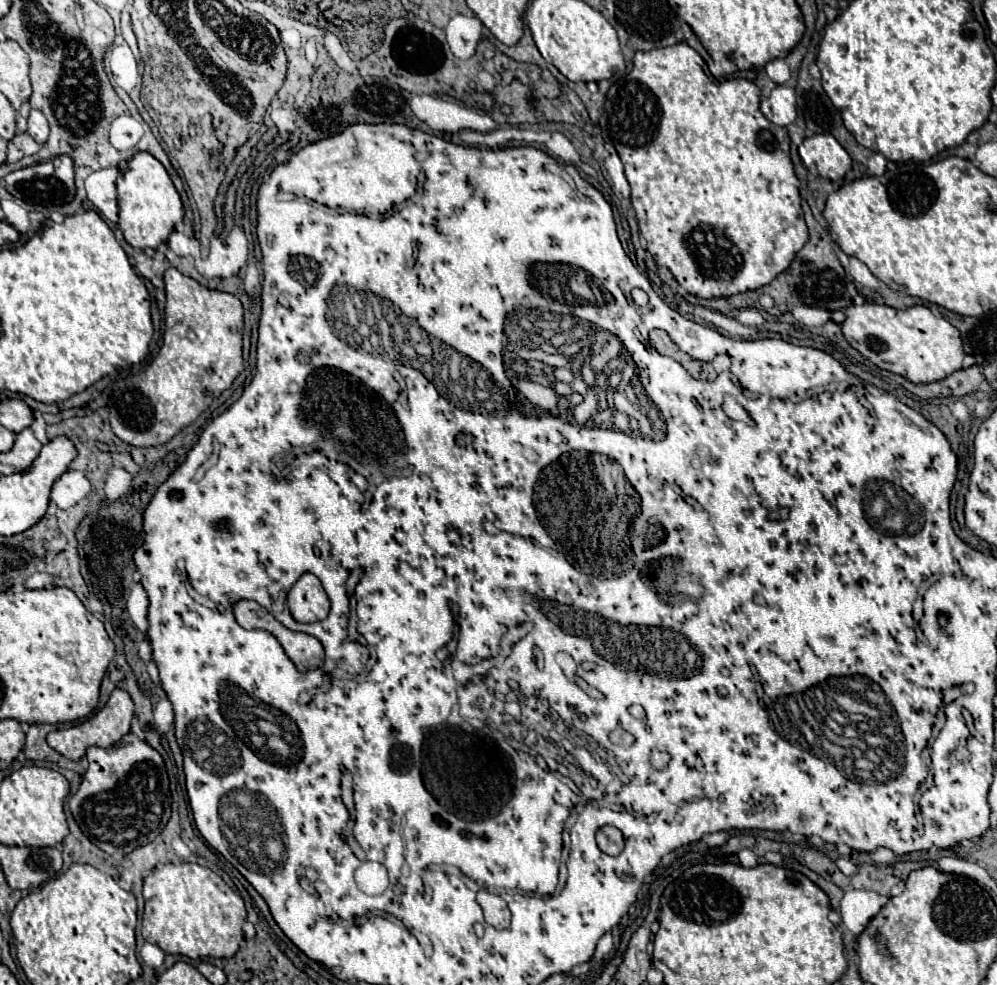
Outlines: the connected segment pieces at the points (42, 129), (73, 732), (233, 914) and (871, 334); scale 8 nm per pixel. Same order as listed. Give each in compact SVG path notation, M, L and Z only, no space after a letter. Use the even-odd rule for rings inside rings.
M32 110L30 118L28 118L28 134L38 142L44 144L48 140L48 120L44 118L44 114L40 110Z
M116 688L116 690L110 694L110 700L106 702L106 706L104 706L96 716L88 718L88 720L82 722L82 724L76 724L76 726L72 726L72 728L66 728L66 730L54 730L52 734L48 734L48 744L50 744L54 750L58 750L62 756L66 756L66 758L70 758L70 760L80 760L90 746L110 748L110 746L114 746L118 740L122 740L122 736L130 732L132 716L134 716L134 702L132 702L130 694L128 694L126 690Z
M160 864L144 878L146 910L142 918L142 936L146 942L160 946L166 954L184 954L188 958L230 958L244 940L242 924L246 908L242 898L210 868L200 864Z
M866 302L862 306L850 306L844 310L846 322L842 332L850 346L854 346L864 358L882 370L900 374L912 382L930 384L962 370L962 338L960 332L942 316L934 316L928 306L910 306L896 310L886 304Z

